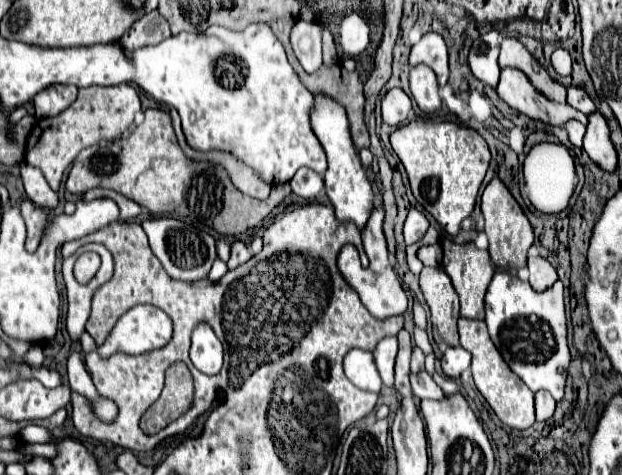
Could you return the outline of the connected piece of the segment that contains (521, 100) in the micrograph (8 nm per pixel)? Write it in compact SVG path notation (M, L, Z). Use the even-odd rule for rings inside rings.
M515 68L501 70L501 80L497 86L497 94L503 102L507 102L513 110L539 120L549 126L563 126L569 120L579 120L587 124L587 116L571 108L569 104L555 104L547 100L541 92L537 92L525 74Z

